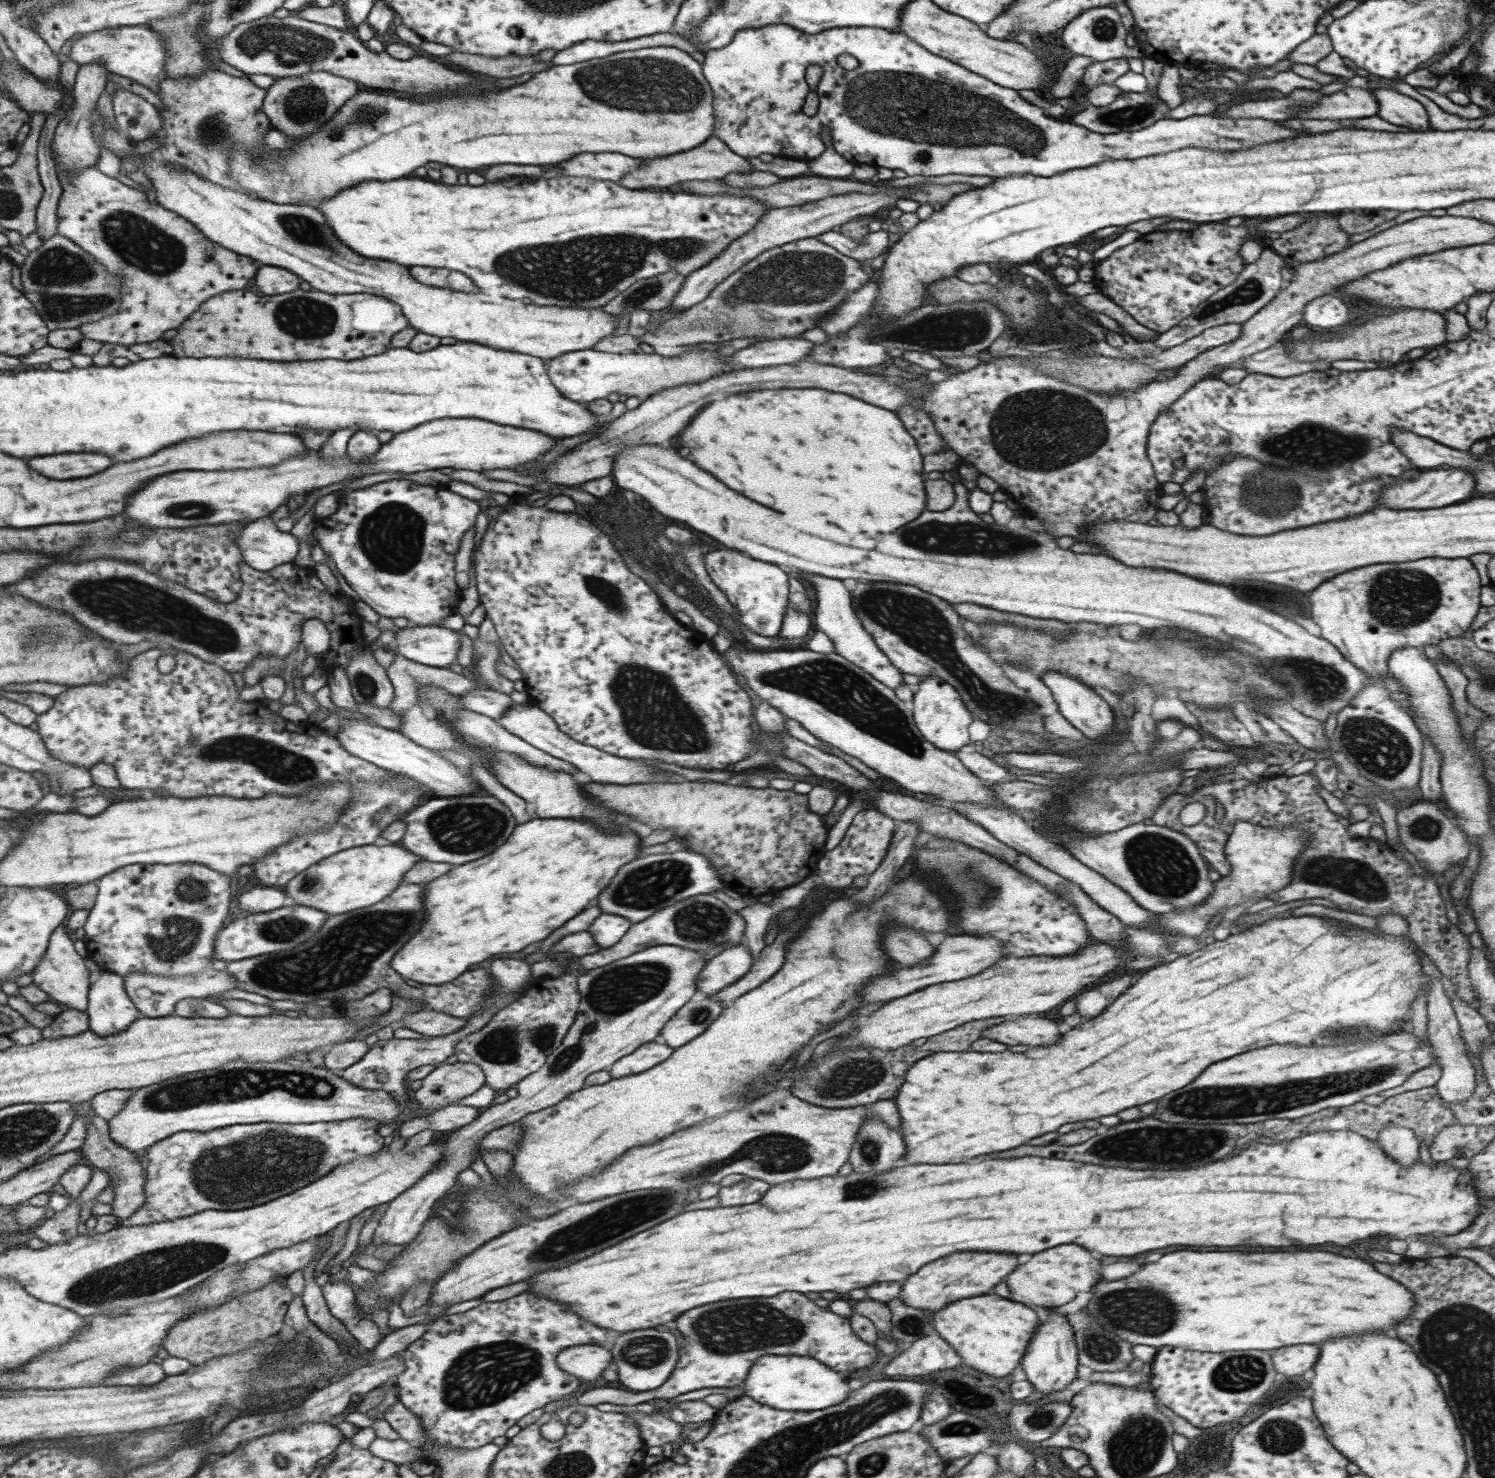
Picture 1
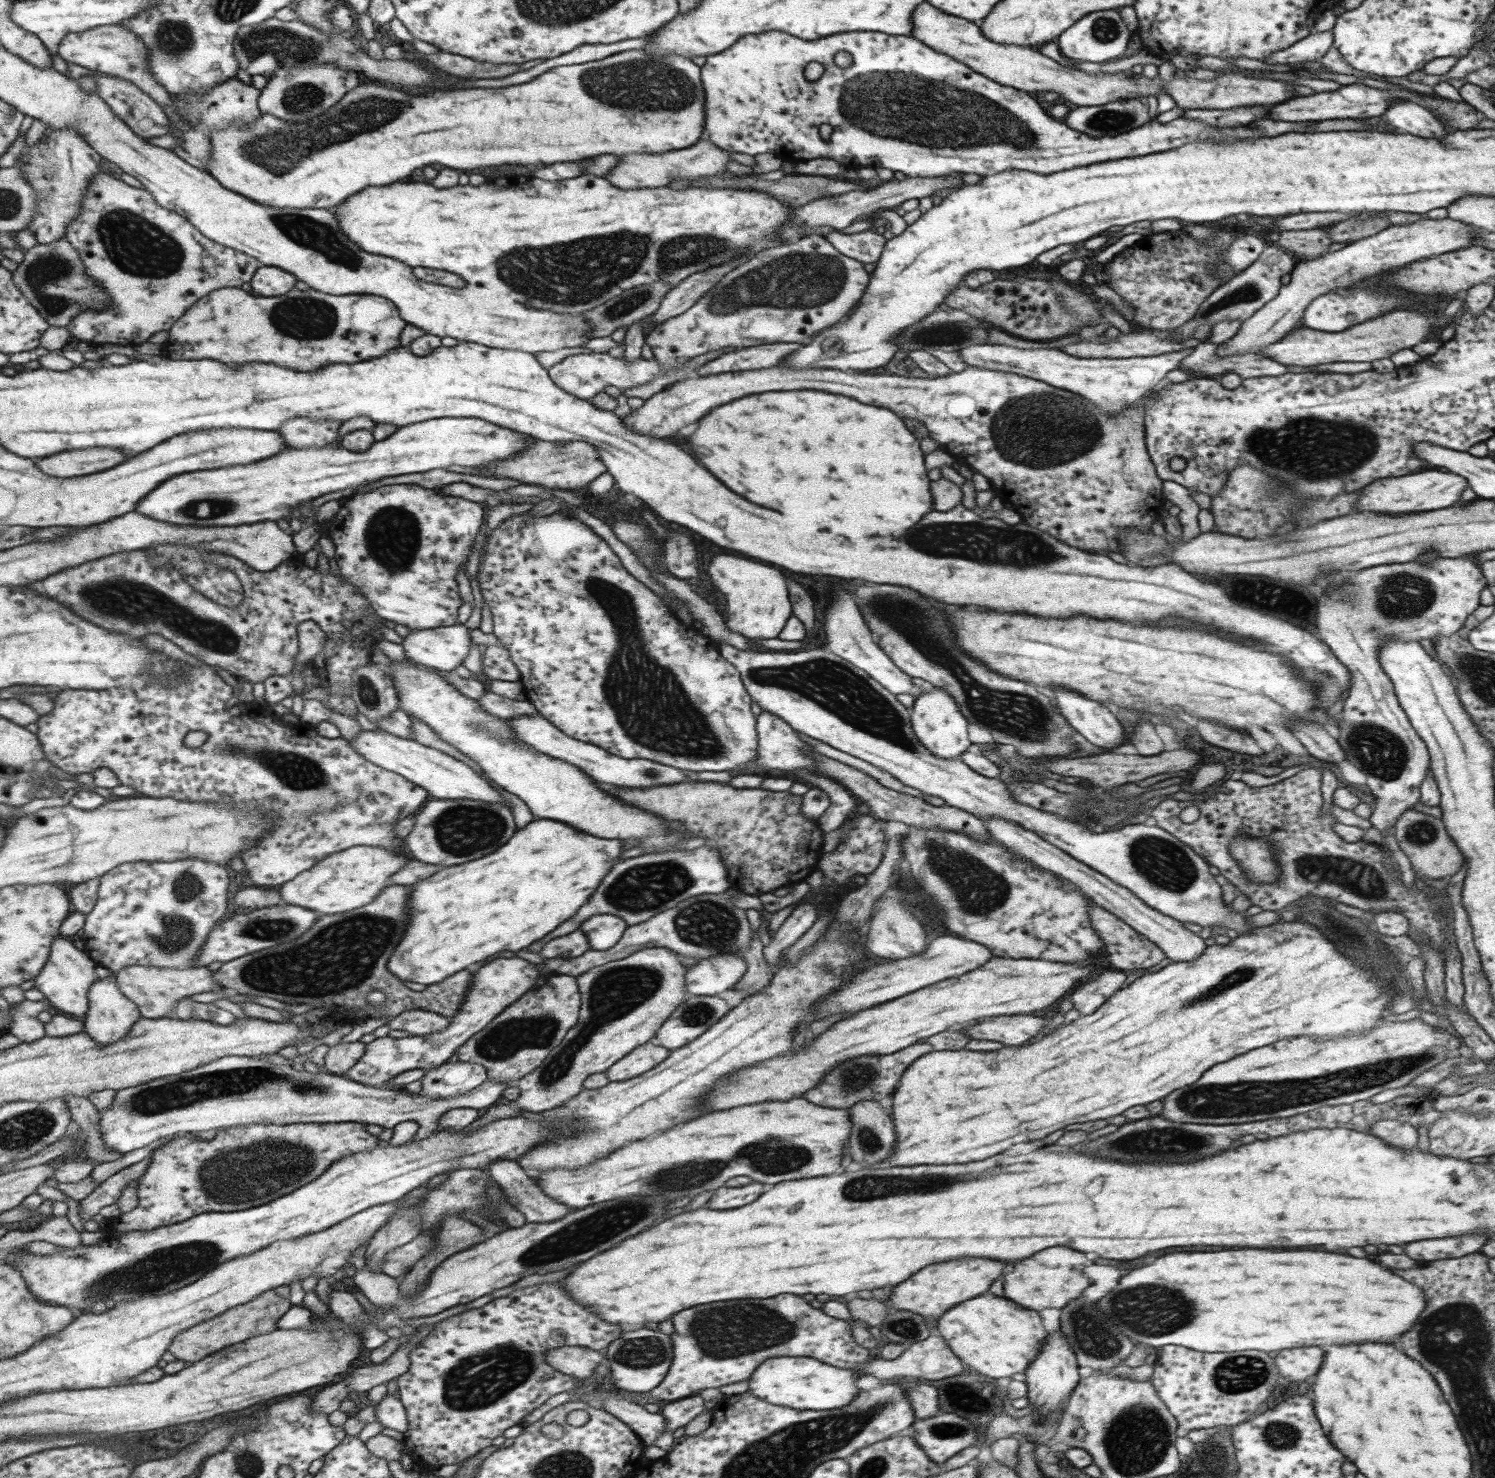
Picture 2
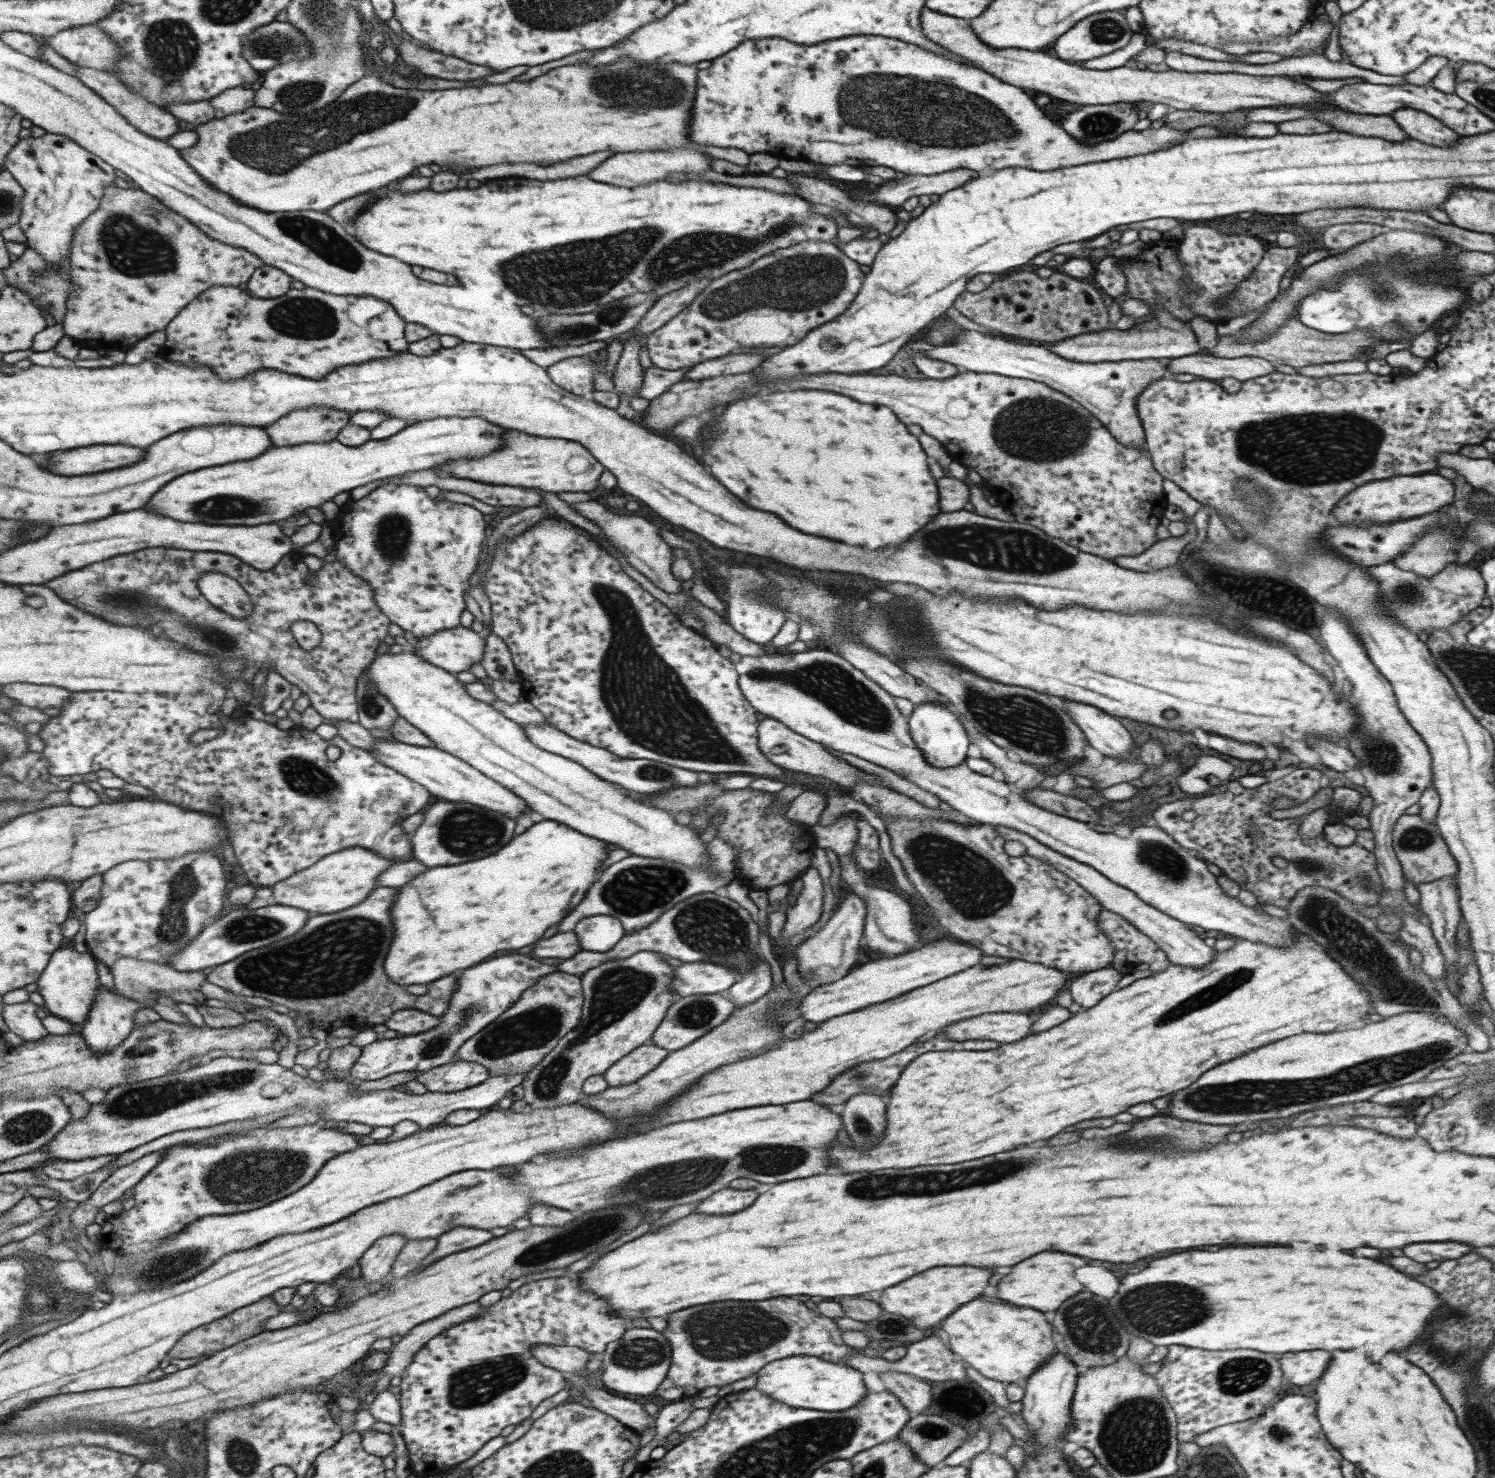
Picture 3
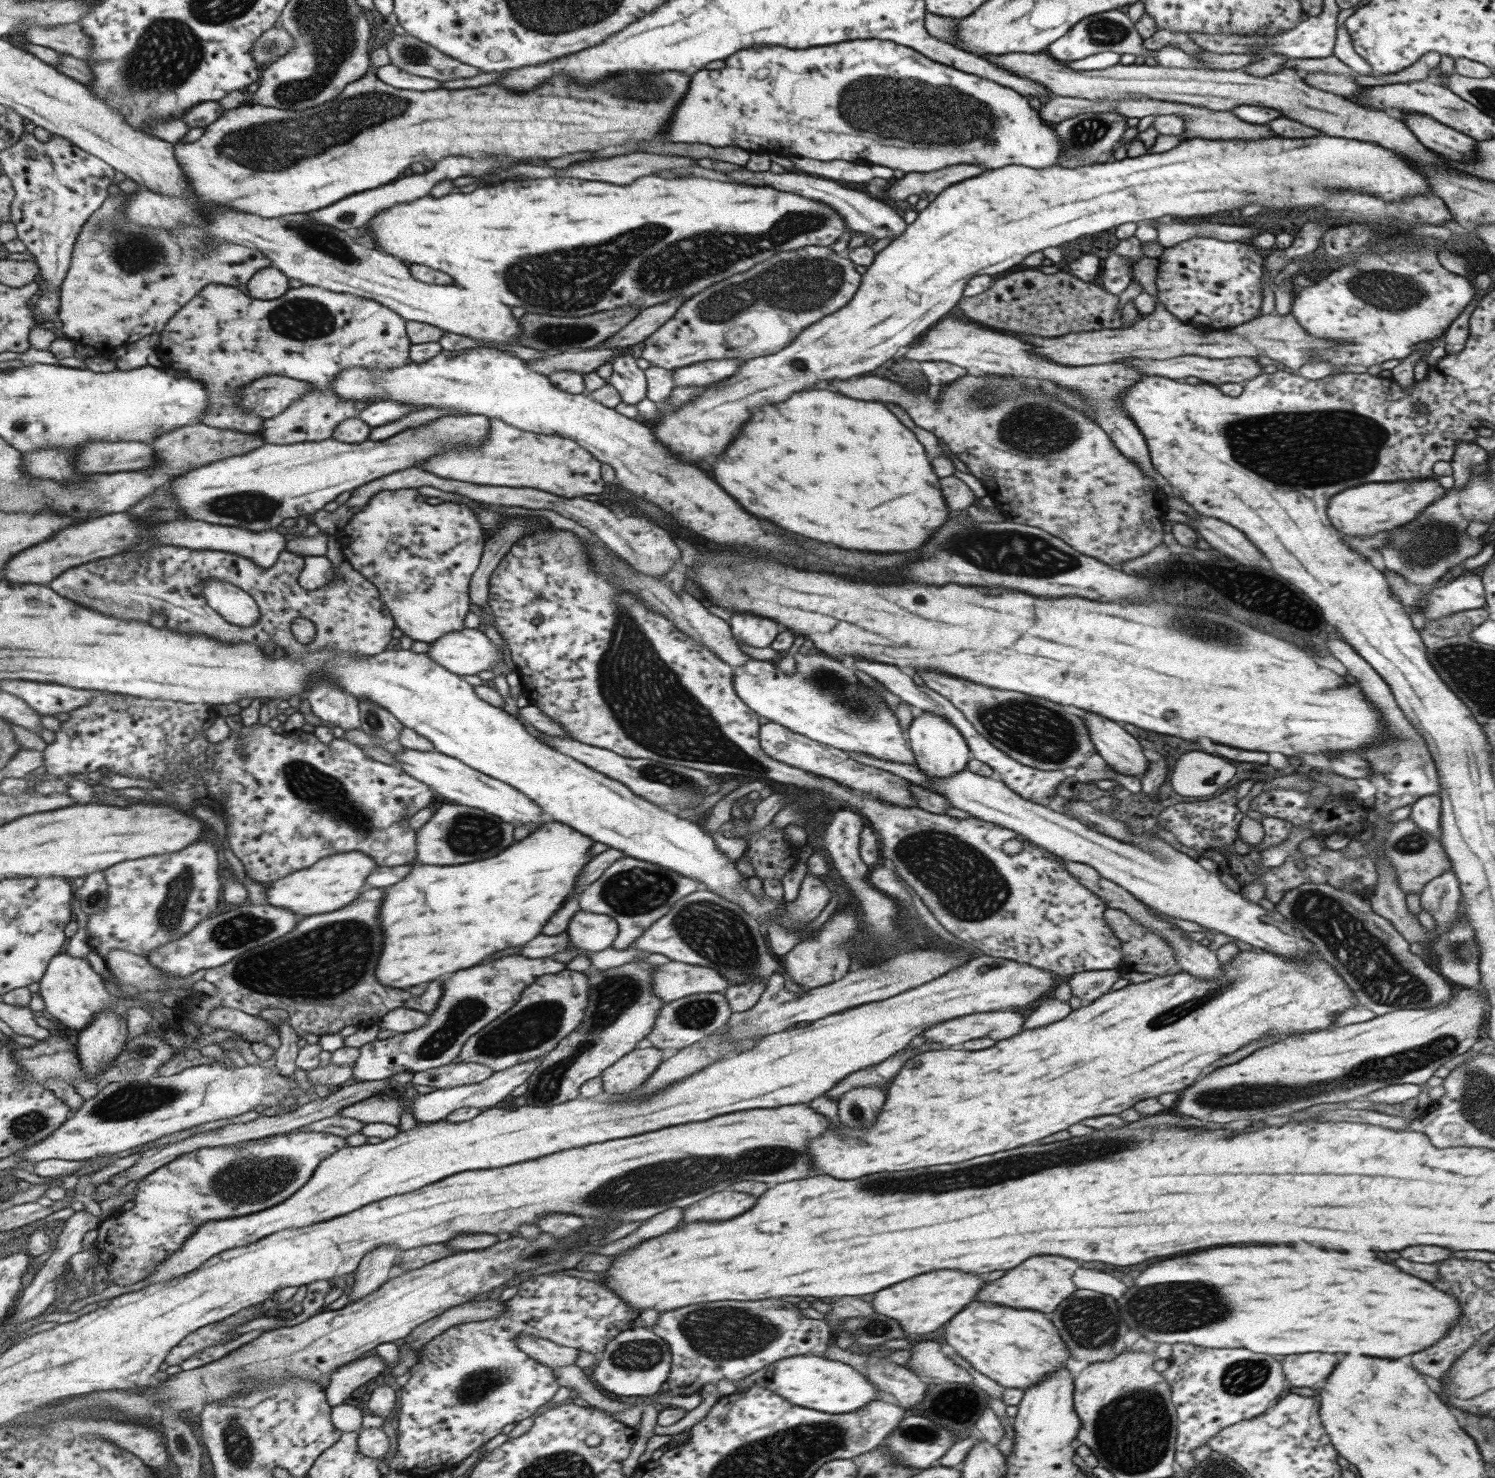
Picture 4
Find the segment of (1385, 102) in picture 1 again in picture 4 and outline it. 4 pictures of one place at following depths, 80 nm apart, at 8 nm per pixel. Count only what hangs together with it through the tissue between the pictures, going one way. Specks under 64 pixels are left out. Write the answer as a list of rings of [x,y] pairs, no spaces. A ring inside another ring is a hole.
[[[1401,113],[1396,115],[1411,131],[1413,136],[1429,151],[1454,161],[1468,163],[1475,152],[1475,140],[1472,137],[1457,132],[1430,116],[1419,113]]]

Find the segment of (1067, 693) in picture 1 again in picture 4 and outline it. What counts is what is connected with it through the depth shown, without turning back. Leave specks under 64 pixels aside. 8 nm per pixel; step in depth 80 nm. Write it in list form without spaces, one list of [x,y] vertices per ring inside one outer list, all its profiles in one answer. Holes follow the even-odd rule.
[[[1083,712],[1081,718],[1094,749],[1111,769],[1127,776],[1139,776],[1146,771],[1147,759],[1143,758],[1139,744],[1123,728],[1093,712]]]

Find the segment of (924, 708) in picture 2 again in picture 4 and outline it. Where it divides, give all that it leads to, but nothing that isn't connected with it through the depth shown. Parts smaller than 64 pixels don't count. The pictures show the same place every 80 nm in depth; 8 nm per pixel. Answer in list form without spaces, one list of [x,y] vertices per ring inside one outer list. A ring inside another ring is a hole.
[[[918,711],[917,718],[912,718],[906,732],[909,748],[913,751],[917,768],[925,776],[945,778],[966,768],[968,749],[965,739],[959,734],[957,727],[949,724],[941,716],[933,716],[925,711]]]

